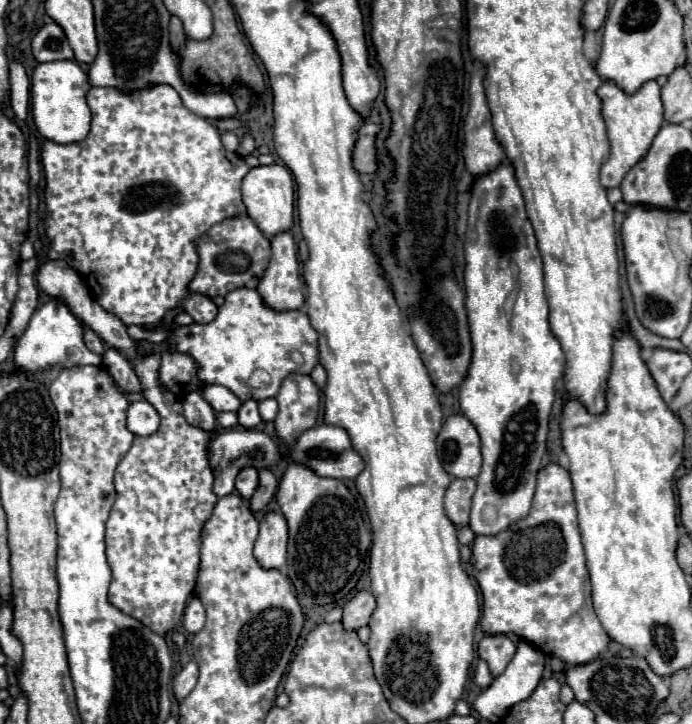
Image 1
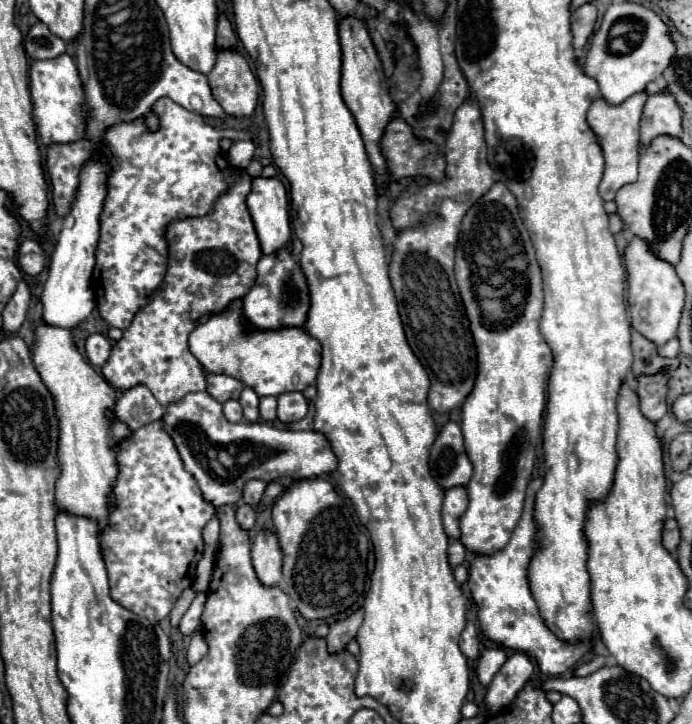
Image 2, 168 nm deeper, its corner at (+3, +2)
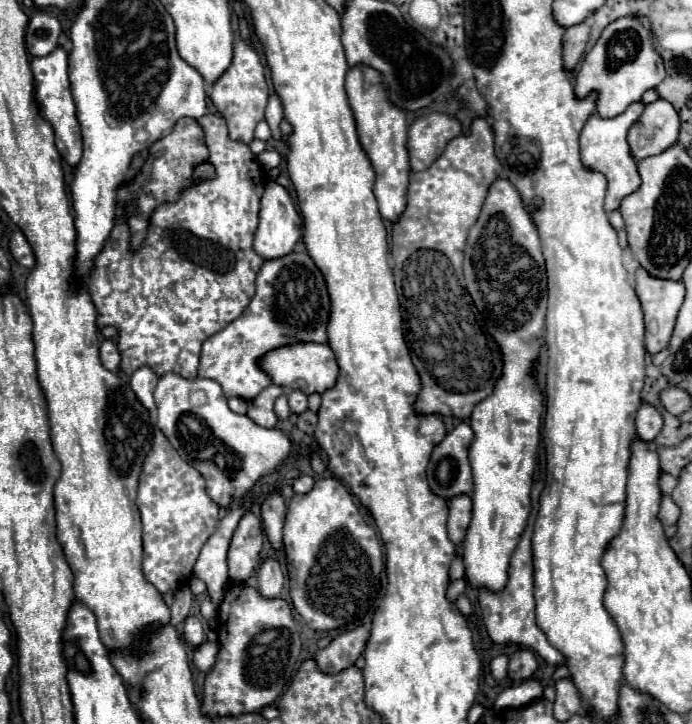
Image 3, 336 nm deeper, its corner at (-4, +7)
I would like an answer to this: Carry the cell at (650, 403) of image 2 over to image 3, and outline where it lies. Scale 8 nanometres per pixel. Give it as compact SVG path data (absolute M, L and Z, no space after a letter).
M641 403L639 411L637 411L637 435L643 441L653 441L663 429L663 417L661 413L649 405L649 403Z

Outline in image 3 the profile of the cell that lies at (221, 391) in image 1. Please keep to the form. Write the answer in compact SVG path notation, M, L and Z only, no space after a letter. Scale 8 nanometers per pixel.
M289 253L279 259L269 259L263 263L259 275L257 275L257 291L255 291L251 303L247 305L247 309L243 311L243 315L239 319L235 319L233 323L229 323L219 333L211 335L203 343L199 377L217 381L223 387L223 393L227 397L243 397L249 401L271 383L271 379L257 365L259 357L275 347L289 345L289 343L299 343L299 341L327 343L327 333L325 333L327 321L329 321L329 295L325 289L323 275L317 269L317 265L311 261L311 257L307 253Z

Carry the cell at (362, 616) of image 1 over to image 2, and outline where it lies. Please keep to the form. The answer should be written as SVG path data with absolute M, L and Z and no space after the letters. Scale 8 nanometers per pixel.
M362 610L354 612L352 616L338 620L336 624L330 626L330 634L326 636L328 642L328 652L340 652L348 646L348 642L356 636L358 628L362 624Z

